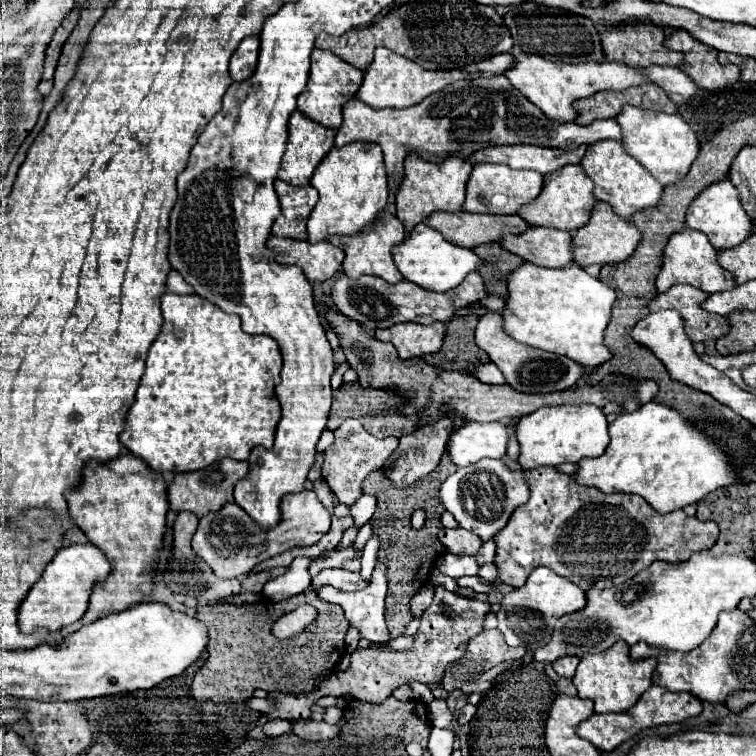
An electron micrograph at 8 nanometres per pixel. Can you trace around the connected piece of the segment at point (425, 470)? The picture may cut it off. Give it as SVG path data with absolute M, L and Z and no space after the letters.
M443 419L443 421L433 423L433 425L423 425L423 427L415 429L413 433L401 437L401 439L399 439L399 447L393 451L393 455L387 459L387 463L385 463L383 469L381 469L383 475L385 475L395 487L401 487L401 489L413 485L413 483L419 481L419 479L423 479L425 475L429 475L429 473L437 467L441 455L445 453L447 439L449 439L451 431L453 431L453 421L451 421L451 419Z

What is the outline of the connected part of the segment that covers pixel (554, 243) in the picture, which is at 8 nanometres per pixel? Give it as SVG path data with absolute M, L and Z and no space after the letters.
M529 227L521 235L505 235L499 241L507 251L523 257L525 261L539 267L565 267L571 259L571 233L549 229L549 227Z

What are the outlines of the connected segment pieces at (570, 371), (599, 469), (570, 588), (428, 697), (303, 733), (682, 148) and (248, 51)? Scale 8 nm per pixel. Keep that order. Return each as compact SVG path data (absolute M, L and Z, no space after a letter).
M485 313L475 327L475 343L489 355L489 359L501 369L507 383L521 393L553 393L571 389L583 375L583 369L565 357L559 357L549 351L541 351L529 345L515 341L503 331L501 313Z
M645 403L635 413L623 413L609 425L611 443L601 457L595 459L581 459L575 471L575 481L579 485L597 487L605 493L635 493L641 495L655 511L669 513L683 509L685 505L699 503L705 495L719 487L727 487L735 481L735 473L731 469L729 455L721 445L717 445L711 437L705 437L699 429L693 429L677 411L669 409L661 403Z
M537 567L529 575L529 579L525 581L523 587L513 589L503 595L501 609L497 611L497 619L499 619L497 629L503 633L505 641L511 647L523 645L525 649L533 651L533 649L549 643L549 635L553 633L553 623L559 617L579 611L579 609L583 609L583 605L585 605L585 595L579 585L573 585L569 579L559 577L549 567Z
M411 681L409 683L411 687L413 687L413 697L415 699L419 699L419 701L425 701L425 703L431 703L435 697L433 697L433 693L429 691L429 687L427 685L423 685L423 683L417 683L417 681Z
M299 719L291 725L294 734L307 741L325 741L333 739L337 735L337 725L329 725L325 721L313 721L313 719Z
M625 105L617 115L617 123L621 125L623 131L621 143L625 151L633 159L637 159L663 185L675 183L681 177L685 177L685 173L689 171L691 163L699 153L697 135L691 131L687 121L683 121L679 115L655 113L655 111L645 111L645 109Z
M247 37L241 41L241 45L237 47L229 63L229 73L233 81L245 81L247 77L253 75L255 65L257 65L257 53L259 53L257 37Z

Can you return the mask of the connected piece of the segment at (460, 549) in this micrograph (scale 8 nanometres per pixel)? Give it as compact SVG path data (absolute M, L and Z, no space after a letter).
M463 527L441 529L439 541L445 545L445 549L449 553L455 553L455 555L475 555L479 551L479 547L483 545L481 537L477 537L475 533L463 529Z

